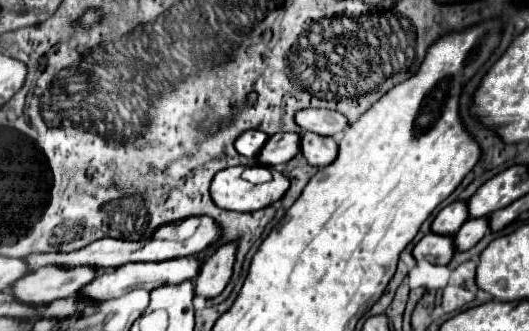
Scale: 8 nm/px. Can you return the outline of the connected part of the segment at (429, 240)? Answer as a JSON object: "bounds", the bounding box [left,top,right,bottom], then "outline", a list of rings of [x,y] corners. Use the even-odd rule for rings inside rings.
{"bounds":[413,235,455,265],"outline":[[[425,235],[413,249],[417,261],[429,261],[433,265],[447,265],[455,255],[455,237],[453,235]]]}

